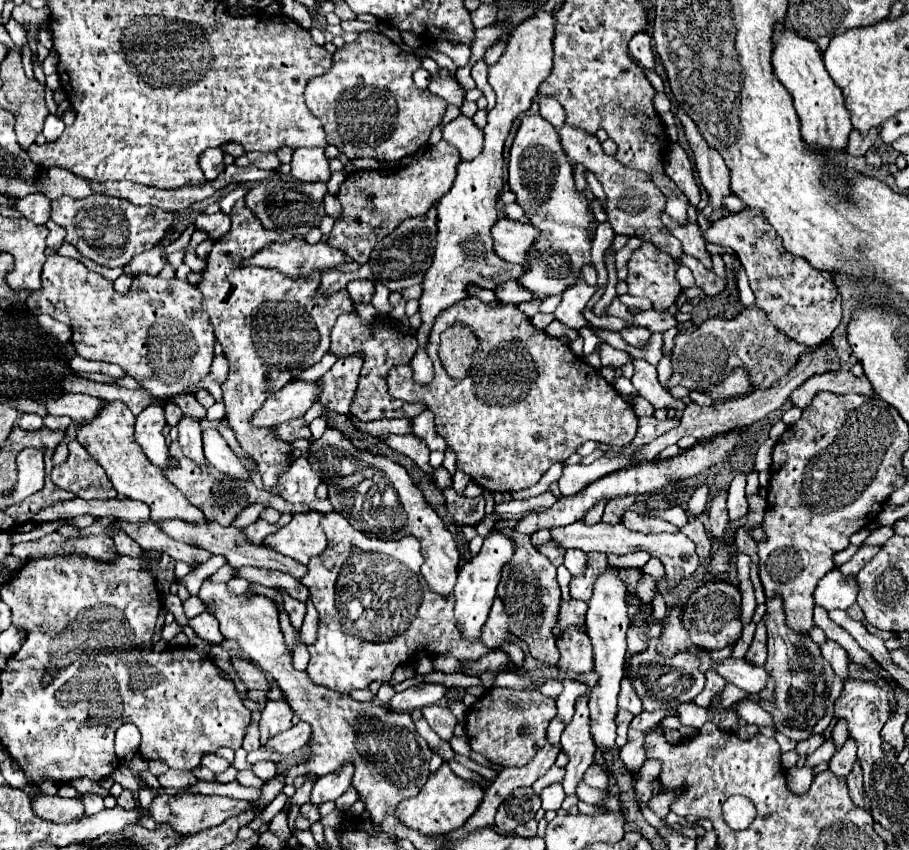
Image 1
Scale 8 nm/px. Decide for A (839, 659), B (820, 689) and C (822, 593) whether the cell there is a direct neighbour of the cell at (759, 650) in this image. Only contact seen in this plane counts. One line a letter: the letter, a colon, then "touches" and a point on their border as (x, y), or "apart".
A: apart
B: touches (766, 641)
C: apart

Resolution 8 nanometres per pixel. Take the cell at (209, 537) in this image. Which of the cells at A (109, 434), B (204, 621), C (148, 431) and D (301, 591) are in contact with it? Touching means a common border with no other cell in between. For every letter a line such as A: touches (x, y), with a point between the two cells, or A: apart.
A: touches (184, 521)
B: apart
C: apart
D: touches (269, 569)

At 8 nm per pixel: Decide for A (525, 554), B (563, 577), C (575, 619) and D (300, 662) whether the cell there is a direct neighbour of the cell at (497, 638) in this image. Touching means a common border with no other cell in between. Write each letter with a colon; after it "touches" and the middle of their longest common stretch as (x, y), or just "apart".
A: touches (505, 613)
B: apart
C: apart
D: apart

